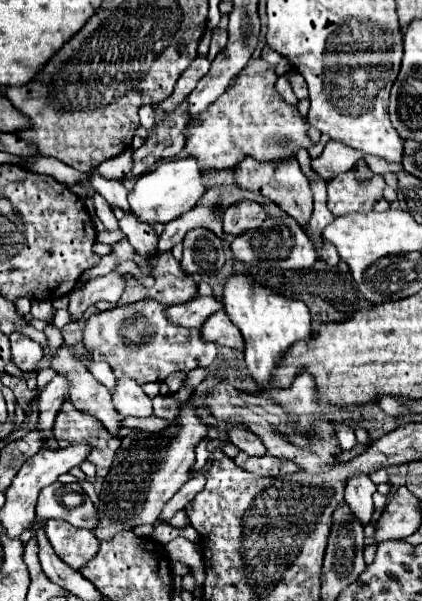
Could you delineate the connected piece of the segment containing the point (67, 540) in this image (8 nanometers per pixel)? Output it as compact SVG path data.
M60 519L46 521L46 535L56 555L72 569L84 567L100 547L100 541L92 531L72 527Z

